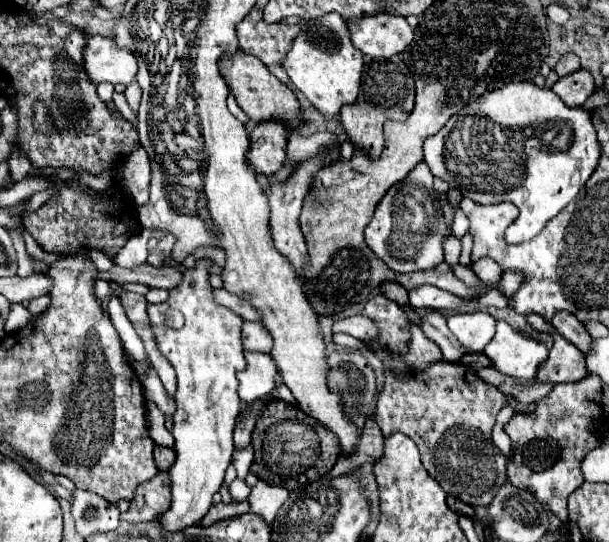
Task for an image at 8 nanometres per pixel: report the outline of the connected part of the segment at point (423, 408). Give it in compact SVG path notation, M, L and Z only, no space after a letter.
M439 361L423 371L411 373L407 383L397 381L387 371L385 387L377 397L377 409L375 409L373 419L379 425L383 435L401 431L417 443L417 447L421 451L423 467L443 487L445 493L459 497L467 505L489 505L493 501L493 497L497 495L497 491L501 489L501 485L507 481L507 457L491 441L491 429L495 425L497 413L505 405L511 405L513 409L531 409L531 411L535 411L535 407L537 407L537 403L523 405L513 395L501 393L497 387L481 381L475 375L475 371L469 371L469 367L465 367L461 363Z

